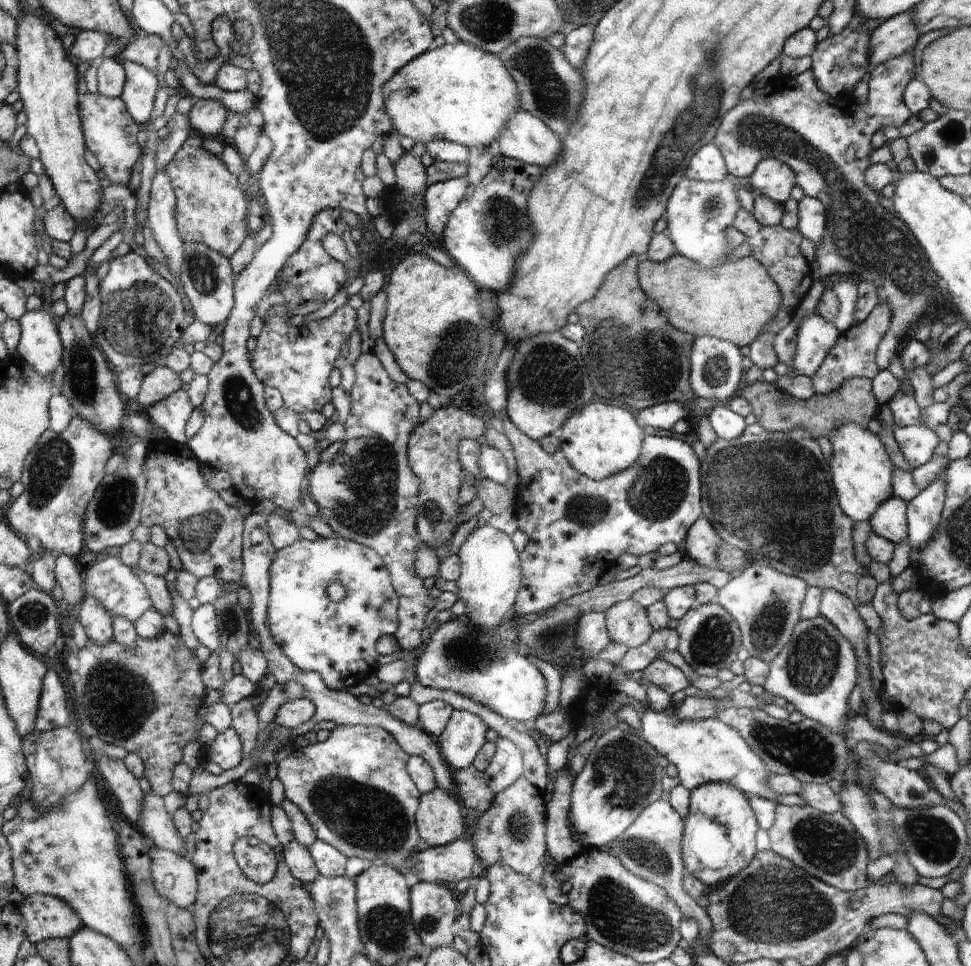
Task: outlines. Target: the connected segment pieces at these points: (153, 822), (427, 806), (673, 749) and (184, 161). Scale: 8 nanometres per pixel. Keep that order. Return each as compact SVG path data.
M153 791L146 796L144 812L140 818L140 830L153 839L160 849L188 854L186 842L180 836L173 814L168 812L164 798Z
M439 787L421 796L416 824L421 839L430 847L454 843L464 832L458 802Z
M672 706L665 710L652 710L652 708L639 707L640 728L637 733L646 742L653 746L656 753L666 757L678 769L678 778L681 785L692 792L707 783L729 783L750 798L752 794L776 800L780 795L768 788L769 776L764 764L752 752L740 734L713 718L693 719L676 718Z
M197 134L195 141L189 140L182 150L175 156L175 159L165 168L168 174L174 181L175 191L179 198L177 206L177 223L180 229L180 234L186 243L205 243L213 250L220 252L223 256L231 259L240 248L242 248L242 242L246 240L246 198L244 198L244 192L242 192L242 186L238 176L236 176L230 167L226 164L226 161L222 156L217 156L202 147L204 138L201 139Z

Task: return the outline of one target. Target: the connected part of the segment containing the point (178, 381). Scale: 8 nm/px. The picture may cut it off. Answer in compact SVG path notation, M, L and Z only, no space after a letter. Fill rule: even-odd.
M165 364L160 365L154 368L152 372L148 372L138 402L141 402L144 408L153 406L154 403L169 399L171 395L174 395L177 391L181 391L182 384L184 384L184 382L182 382L182 376L180 376L180 373L176 373L170 368L170 366Z

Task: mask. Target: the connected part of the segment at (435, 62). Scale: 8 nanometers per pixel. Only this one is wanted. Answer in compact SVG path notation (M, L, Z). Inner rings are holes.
M461 41L427 51L422 55L422 60L414 60L414 64L402 67L402 72L398 72L398 76L386 84L386 100L390 100L390 116L394 116L394 128L400 137L409 136L416 143L424 145L444 140L460 144L468 150L497 141L509 120L522 106L518 86L506 70L504 62L497 55L486 54Z

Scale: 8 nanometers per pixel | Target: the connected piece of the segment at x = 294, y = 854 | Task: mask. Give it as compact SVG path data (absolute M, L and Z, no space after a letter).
M295 839L284 846L284 860L290 873L305 887L309 887L319 876L309 848L304 848Z

